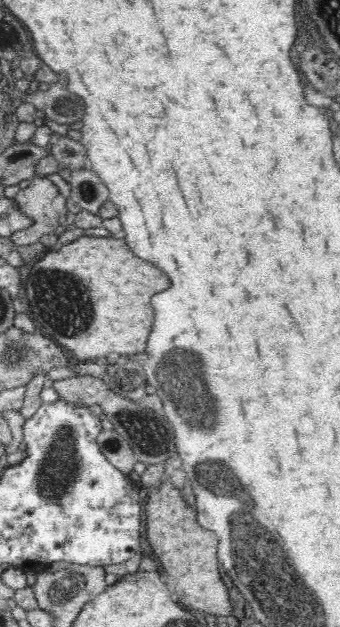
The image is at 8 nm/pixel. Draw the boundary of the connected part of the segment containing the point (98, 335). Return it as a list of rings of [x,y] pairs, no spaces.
[[[82,235],[68,244],[58,243],[51,249],[45,249],[19,281],[23,311],[37,325],[37,330],[59,344],[64,351],[67,350],[70,358],[79,360],[105,357],[110,352],[117,352],[123,357],[142,352],[153,318],[149,298],[153,296],[153,292],[165,290],[169,286],[169,278],[151,262],[138,257],[120,235]]]

